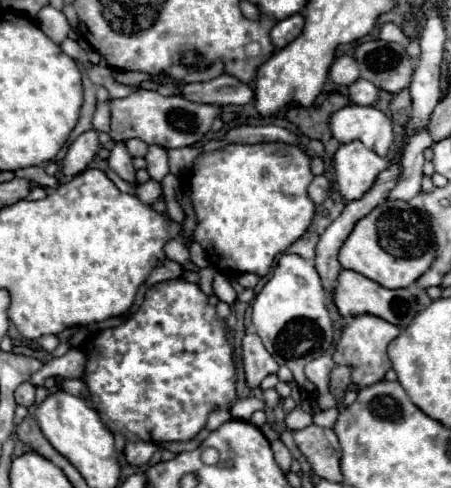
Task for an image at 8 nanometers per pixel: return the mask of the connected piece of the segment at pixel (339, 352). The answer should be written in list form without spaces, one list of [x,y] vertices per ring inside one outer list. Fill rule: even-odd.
[[[371,314],[357,316],[351,320],[351,324],[347,324],[347,328],[343,330],[339,344],[335,348],[333,362],[339,366],[347,366],[351,370],[351,388],[371,386],[385,378],[385,372],[391,368],[391,360],[387,358],[387,346],[399,334],[401,334],[401,330],[395,324],[389,324]]]

